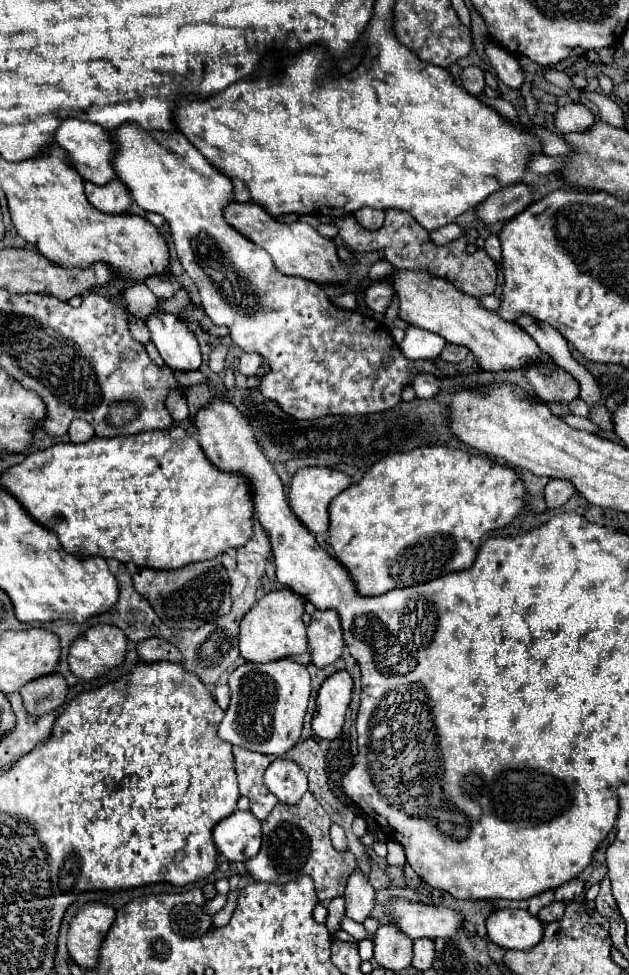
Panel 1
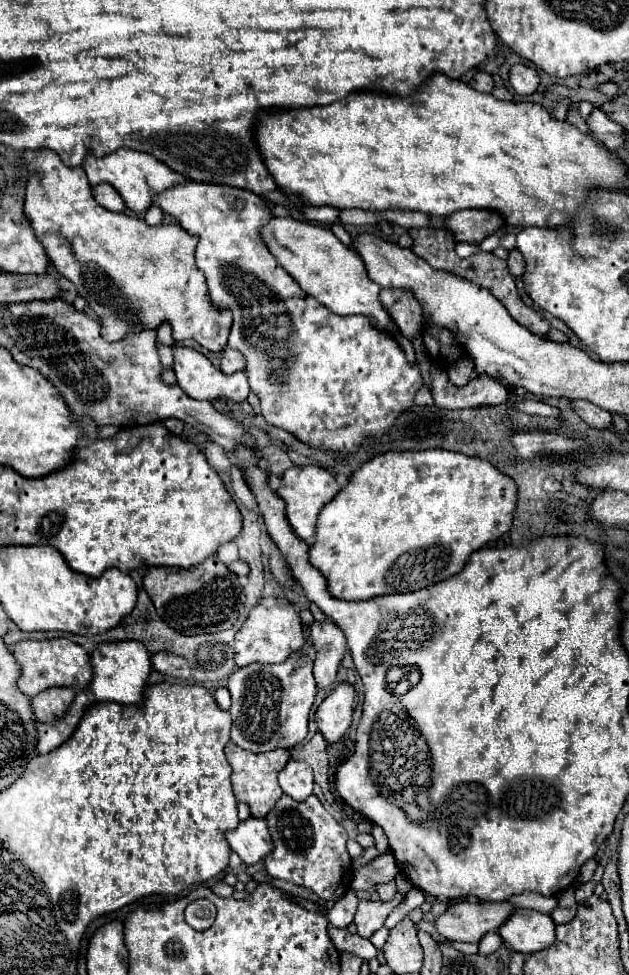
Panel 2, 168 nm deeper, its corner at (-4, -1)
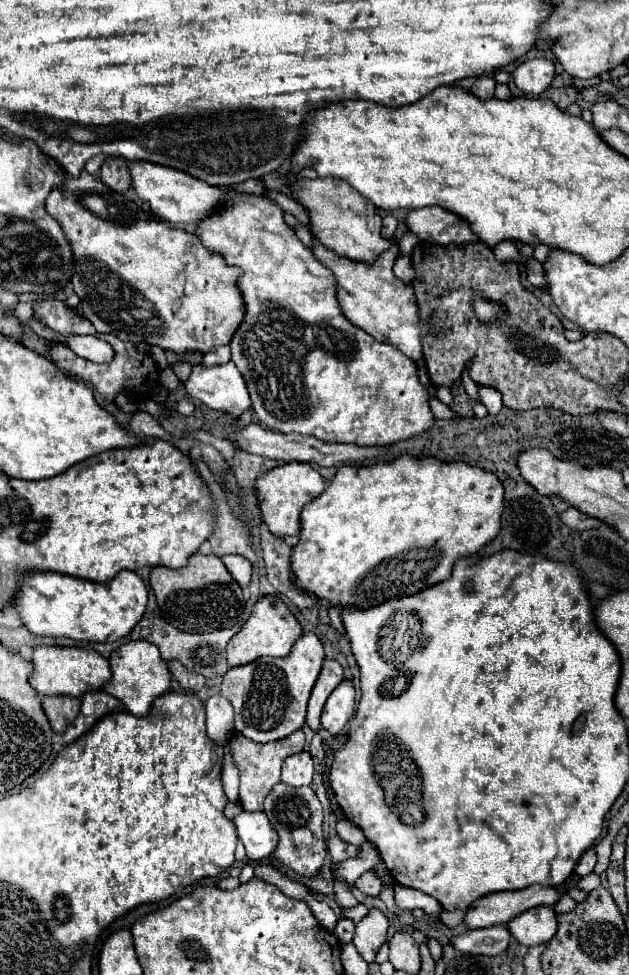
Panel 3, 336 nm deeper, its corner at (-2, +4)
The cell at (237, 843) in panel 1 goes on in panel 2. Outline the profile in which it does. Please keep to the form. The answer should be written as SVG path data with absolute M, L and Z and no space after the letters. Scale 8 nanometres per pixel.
M249 816L247 820L239 822L235 830L225 832L225 838L235 854L249 866L265 858L271 852L271 836L267 830L267 822L261 818Z

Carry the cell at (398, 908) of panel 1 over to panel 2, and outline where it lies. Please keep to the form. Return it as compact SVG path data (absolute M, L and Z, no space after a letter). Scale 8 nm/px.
M461 902L447 908L435 920L435 928L449 942L479 942L485 932L497 930L511 912L509 902Z

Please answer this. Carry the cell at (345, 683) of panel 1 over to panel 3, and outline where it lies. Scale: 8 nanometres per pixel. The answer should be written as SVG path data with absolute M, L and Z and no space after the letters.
M343 681L333 689L323 707L321 715L323 729L327 729L331 735L341 733L343 727L353 717L353 711L355 711L355 689L349 681Z

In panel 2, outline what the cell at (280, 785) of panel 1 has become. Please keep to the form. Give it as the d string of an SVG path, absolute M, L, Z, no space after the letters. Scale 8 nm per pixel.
M289 760L285 768L279 772L281 790L293 800L305 800L313 794L313 772L307 762Z

